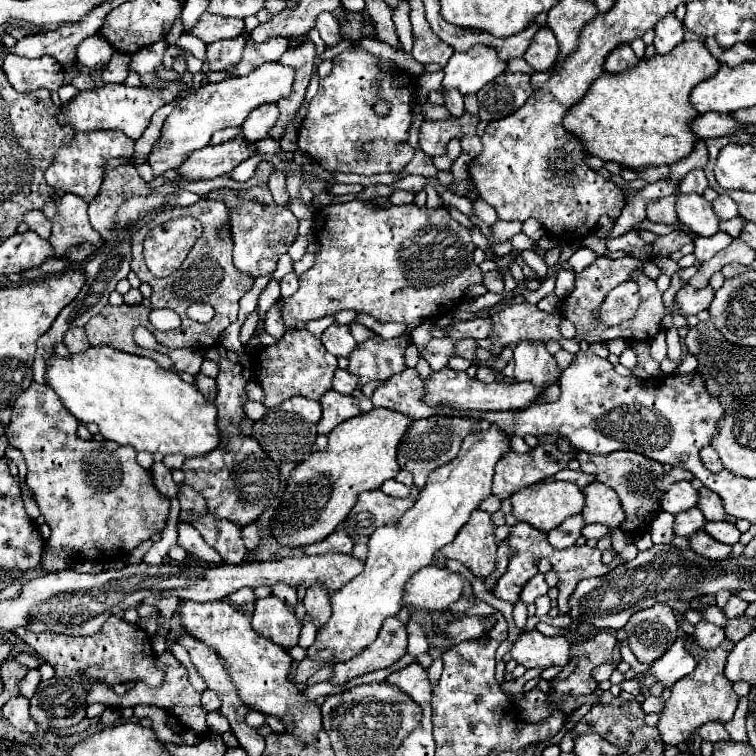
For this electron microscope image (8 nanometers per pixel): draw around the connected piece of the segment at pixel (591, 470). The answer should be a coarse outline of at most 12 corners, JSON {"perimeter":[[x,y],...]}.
{"perimeter":[[633,451],[577,453],[585,473],[619,495],[627,533],[661,513],[673,481],[693,475]]}

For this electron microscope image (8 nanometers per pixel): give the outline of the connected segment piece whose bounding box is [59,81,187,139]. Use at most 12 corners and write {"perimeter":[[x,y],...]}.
{"perimeter":[[103,85],[63,105],[75,131],[139,139],[187,85]]}

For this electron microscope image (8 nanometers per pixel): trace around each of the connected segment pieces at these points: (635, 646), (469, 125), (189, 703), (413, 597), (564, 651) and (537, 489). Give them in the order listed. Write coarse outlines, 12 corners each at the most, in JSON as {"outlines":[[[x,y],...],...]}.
{"outlines":[[[657,603],[625,625],[641,663],[657,661],[677,639],[677,617]],[[462,117],[423,121],[419,147],[445,155],[451,139],[476,134],[478,119]],[[165,651],[155,657],[163,683],[135,683],[125,695],[95,681],[87,703],[155,705],[197,735],[207,711],[187,669]],[[429,565],[405,585],[401,607],[445,611],[465,579]],[[521,631],[511,657],[527,667],[565,667],[569,641]],[[567,481],[511,495],[513,515],[541,531],[581,513],[585,495]]]}

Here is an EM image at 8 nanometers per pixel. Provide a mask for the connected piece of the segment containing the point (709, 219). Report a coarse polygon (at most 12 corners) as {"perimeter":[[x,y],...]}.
{"perimeter":[[677,193],[677,217],[711,237],[719,219],[697,193]]}

